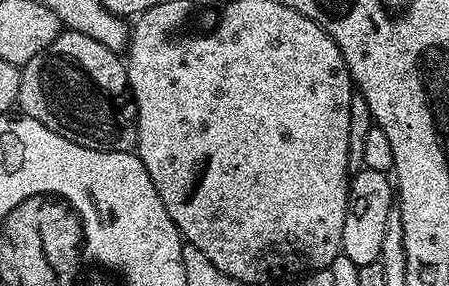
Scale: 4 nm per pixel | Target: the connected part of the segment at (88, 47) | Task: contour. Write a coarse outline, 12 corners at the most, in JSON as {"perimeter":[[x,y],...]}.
{"perimeter":[[64,29],[17,106],[85,148],[131,152],[124,59]]}

